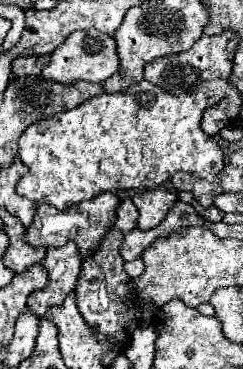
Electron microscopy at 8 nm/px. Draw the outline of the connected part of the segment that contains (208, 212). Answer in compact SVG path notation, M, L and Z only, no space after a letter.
M196 201L192 203L192 207L196 209L196 213L198 213L200 217L204 217L204 219L208 219L208 221L212 221L212 223L222 221L222 217L224 217L224 213L222 213L218 207L202 207L202 205L198 205Z

